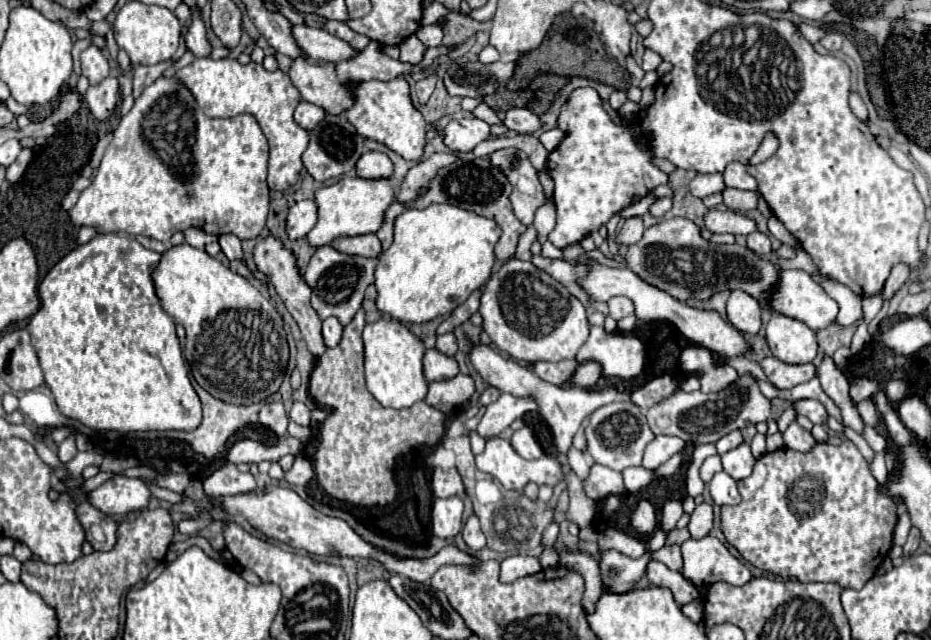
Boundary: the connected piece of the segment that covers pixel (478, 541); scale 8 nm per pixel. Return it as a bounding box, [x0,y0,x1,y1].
[462,515,486,549]

